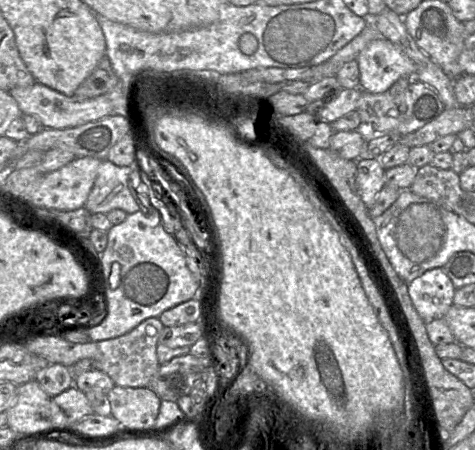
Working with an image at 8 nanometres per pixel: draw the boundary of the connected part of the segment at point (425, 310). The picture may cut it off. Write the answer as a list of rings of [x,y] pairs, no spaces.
[[[433,268],[408,283],[411,301],[426,322],[443,318],[453,304],[455,287],[442,268]]]

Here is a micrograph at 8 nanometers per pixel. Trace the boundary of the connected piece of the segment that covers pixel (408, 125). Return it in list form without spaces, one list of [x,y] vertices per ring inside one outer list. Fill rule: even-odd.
[[[413,80],[405,92],[399,95],[391,95],[389,91],[379,94],[362,91],[356,108],[356,112],[360,116],[360,125],[356,131],[366,143],[387,133],[397,133],[401,138],[433,121],[444,110],[444,104],[437,92],[417,80]],[[400,105],[406,106],[404,114],[400,114],[399,112],[398,108]]]

